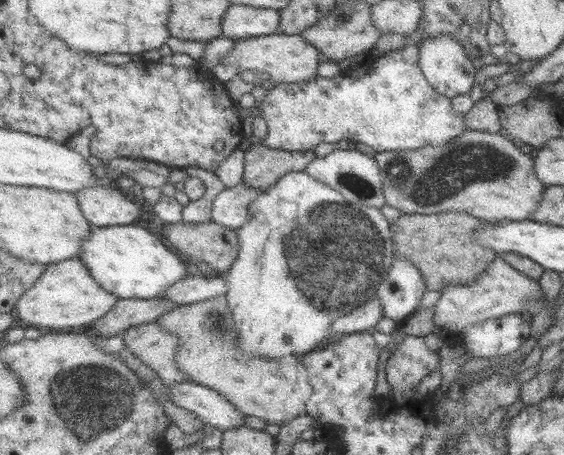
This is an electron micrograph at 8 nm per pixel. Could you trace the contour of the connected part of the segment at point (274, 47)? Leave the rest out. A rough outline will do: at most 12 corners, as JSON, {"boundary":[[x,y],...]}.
{"boundary":[[302,35],[238,40],[213,73],[310,81],[326,61]]}

